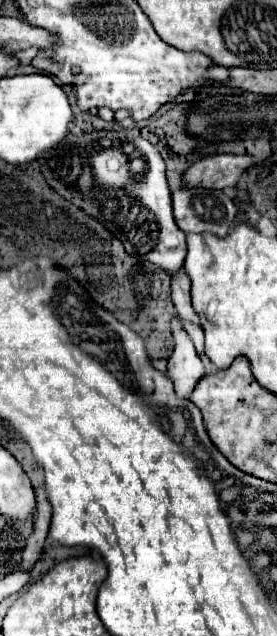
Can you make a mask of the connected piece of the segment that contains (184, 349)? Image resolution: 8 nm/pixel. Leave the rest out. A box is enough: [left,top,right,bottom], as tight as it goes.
[168,316,204,398]

